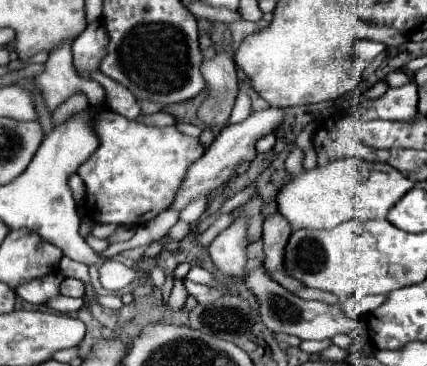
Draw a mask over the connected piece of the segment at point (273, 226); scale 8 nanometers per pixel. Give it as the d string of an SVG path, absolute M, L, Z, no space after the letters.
M274 213L264 221L264 267L266 271L272 275L274 281L278 281L282 287L286 287L288 291L292 291L294 295L302 297L302 299L314 299L314 301L324 301L324 303L338 303L338 297L328 293L328 291L318 291L318 289L310 289L306 285L302 285L298 279L286 275L286 271L282 269L282 257L284 257L284 247L286 241L292 235L292 227L290 223L280 215Z

